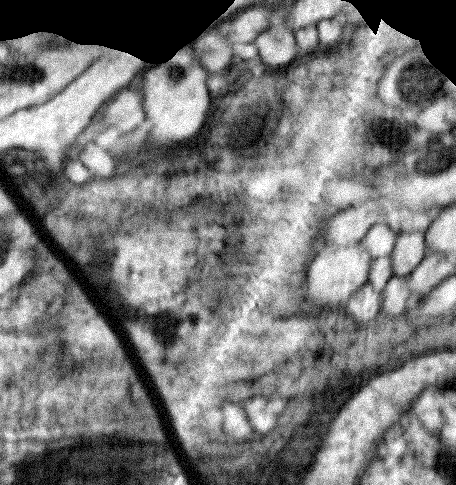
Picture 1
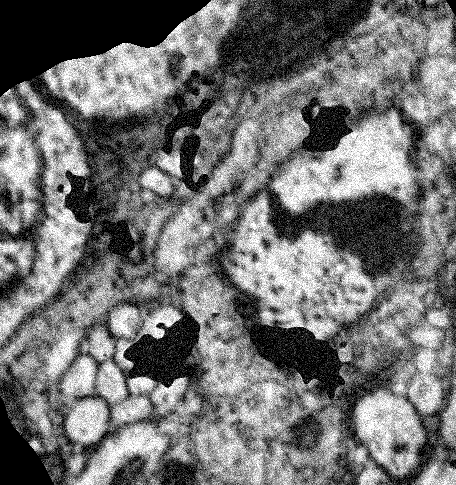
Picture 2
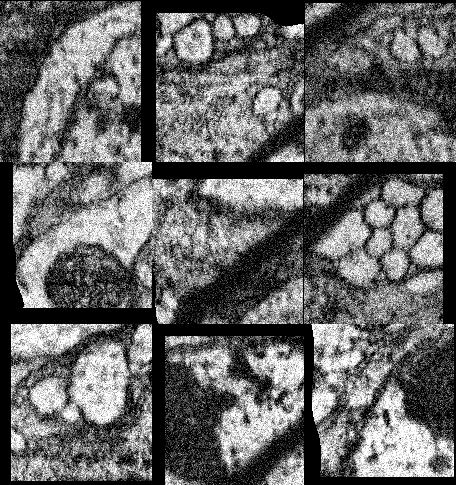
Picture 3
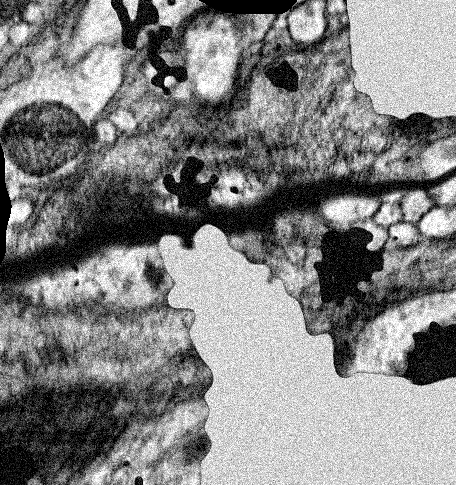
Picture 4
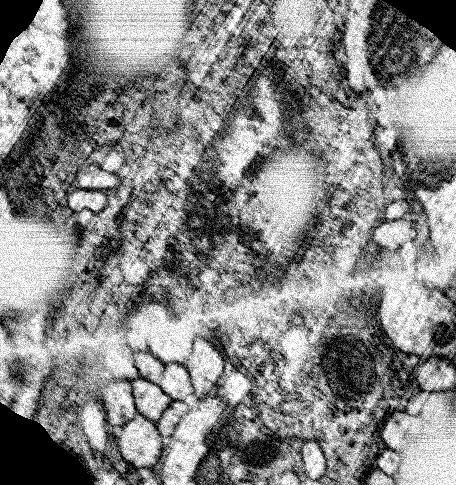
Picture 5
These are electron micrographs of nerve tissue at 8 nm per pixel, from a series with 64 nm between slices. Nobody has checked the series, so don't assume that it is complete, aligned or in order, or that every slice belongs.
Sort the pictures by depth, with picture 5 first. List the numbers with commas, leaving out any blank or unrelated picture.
5, 1, 2, 3, 4

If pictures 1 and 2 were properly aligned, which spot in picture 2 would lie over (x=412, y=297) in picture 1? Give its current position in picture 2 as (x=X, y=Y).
(x=86, y=345)

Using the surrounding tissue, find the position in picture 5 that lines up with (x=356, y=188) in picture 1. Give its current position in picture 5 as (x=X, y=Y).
(x=231, y=399)

